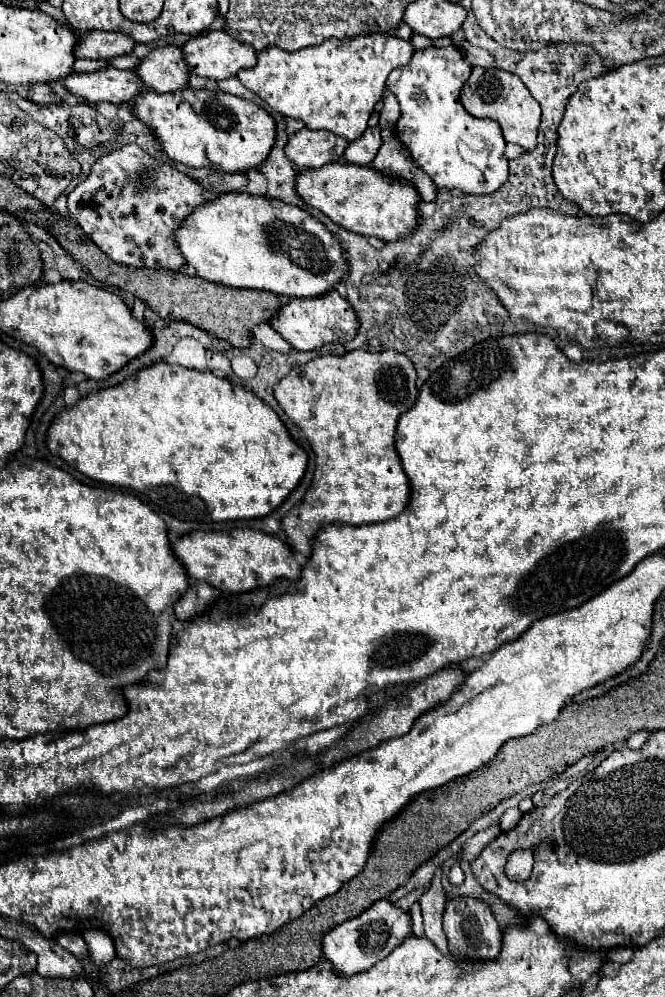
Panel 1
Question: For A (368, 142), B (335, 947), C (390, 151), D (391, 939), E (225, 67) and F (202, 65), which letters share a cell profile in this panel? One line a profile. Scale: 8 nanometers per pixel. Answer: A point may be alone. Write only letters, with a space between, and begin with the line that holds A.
A
B D
C
E F

